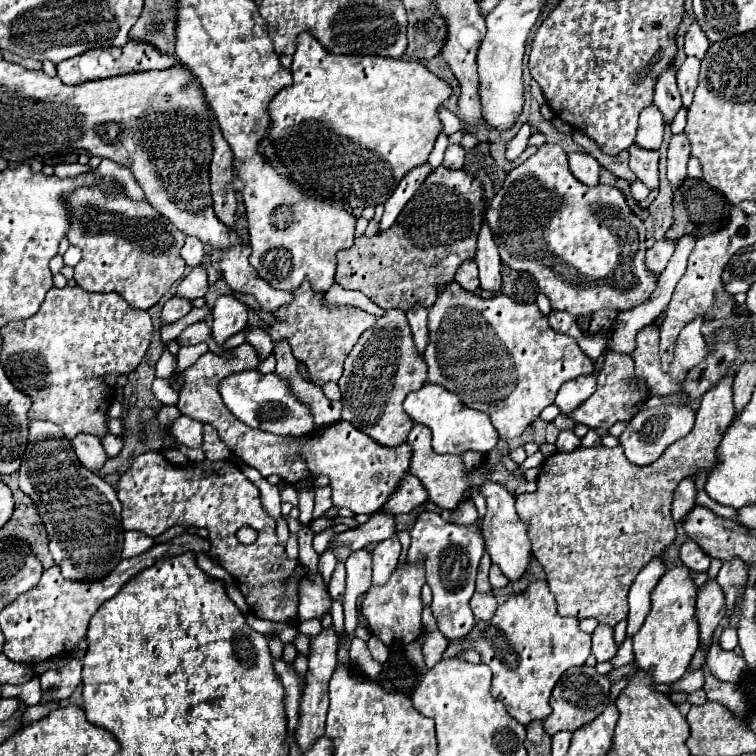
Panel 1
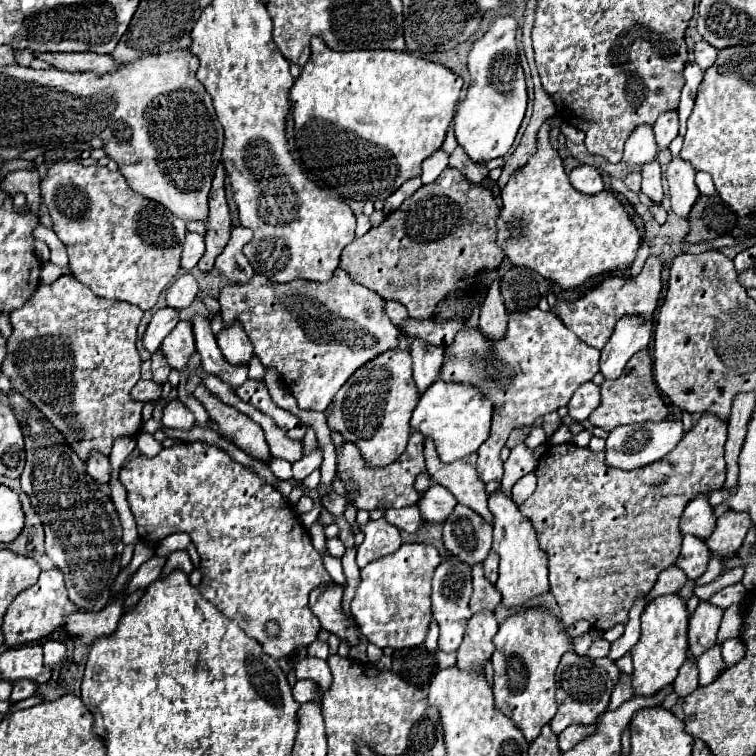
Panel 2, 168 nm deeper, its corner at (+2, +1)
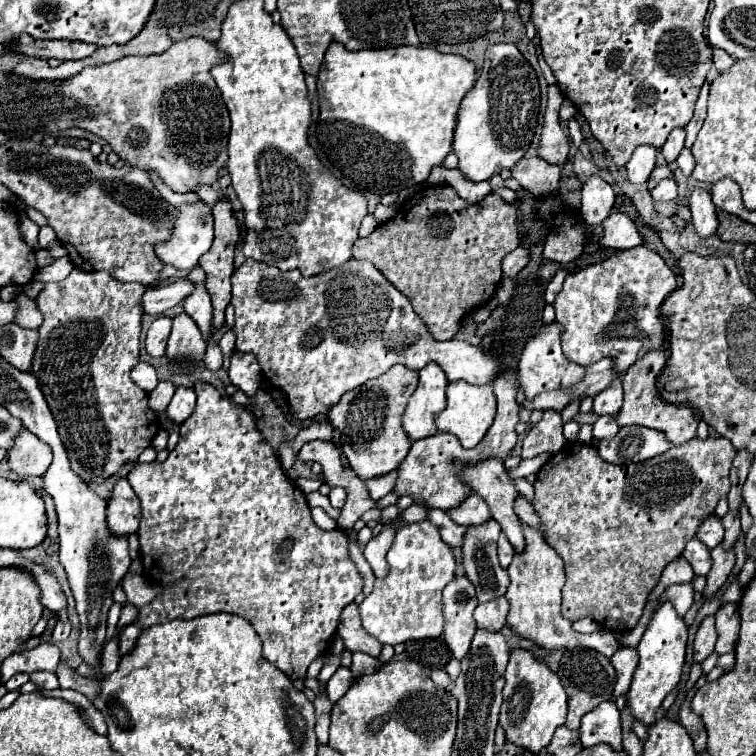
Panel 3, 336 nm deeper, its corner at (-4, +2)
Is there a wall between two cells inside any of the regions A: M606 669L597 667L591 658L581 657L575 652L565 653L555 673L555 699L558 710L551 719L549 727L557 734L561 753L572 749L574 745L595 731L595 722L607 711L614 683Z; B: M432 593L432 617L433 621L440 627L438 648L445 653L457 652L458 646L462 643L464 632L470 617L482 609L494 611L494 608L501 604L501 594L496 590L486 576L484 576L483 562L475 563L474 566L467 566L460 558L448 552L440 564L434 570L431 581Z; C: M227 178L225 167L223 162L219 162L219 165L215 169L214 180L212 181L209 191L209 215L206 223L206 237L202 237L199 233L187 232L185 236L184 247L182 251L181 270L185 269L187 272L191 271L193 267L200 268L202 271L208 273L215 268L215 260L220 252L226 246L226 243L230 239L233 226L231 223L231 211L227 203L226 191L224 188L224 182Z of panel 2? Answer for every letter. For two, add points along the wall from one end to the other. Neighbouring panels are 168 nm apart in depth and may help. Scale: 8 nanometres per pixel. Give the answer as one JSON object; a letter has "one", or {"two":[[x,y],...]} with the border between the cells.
{"A":{"two":[[594,724],[569,724],[557,734]]},"B":{"two":[[472,566],[472,592],[468,604],[473,612]]},"C":{"two":[[205,237],[204,251],[197,261],[197,265]]}}

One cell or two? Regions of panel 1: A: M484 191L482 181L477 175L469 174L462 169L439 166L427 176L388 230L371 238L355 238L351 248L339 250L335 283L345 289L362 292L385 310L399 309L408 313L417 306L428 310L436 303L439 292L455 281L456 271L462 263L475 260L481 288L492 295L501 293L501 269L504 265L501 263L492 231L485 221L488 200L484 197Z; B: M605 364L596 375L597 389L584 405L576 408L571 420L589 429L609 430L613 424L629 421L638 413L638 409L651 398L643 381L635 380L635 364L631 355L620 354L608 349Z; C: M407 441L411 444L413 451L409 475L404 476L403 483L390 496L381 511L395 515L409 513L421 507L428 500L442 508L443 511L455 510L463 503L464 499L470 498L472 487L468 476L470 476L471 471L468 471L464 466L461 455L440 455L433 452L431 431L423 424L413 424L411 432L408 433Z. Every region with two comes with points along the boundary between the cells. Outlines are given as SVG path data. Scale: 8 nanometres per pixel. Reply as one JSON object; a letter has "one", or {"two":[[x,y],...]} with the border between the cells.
{"A":{"two":[[484,220],[480,225],[477,235],[475,259]]},"B":"one","C":{"two":[[409,473],[413,473],[419,479],[429,499]]}}

